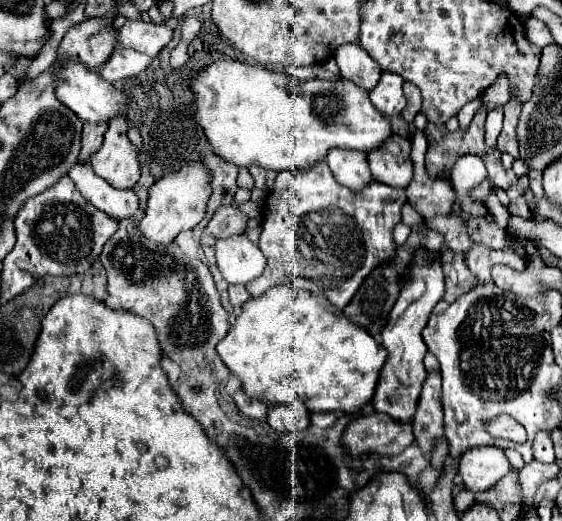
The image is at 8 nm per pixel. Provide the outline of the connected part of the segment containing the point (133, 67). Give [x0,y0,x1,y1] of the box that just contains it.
[98,47,152,83]

